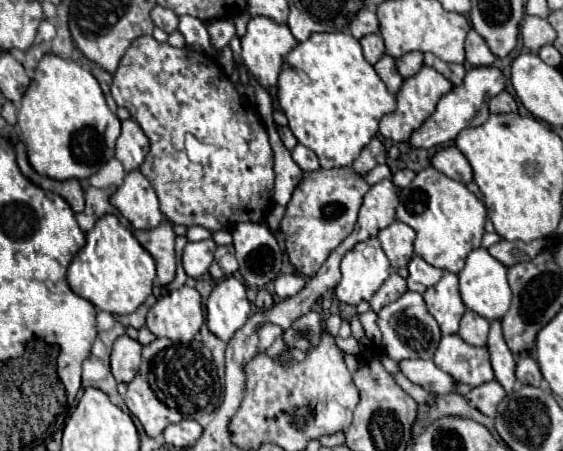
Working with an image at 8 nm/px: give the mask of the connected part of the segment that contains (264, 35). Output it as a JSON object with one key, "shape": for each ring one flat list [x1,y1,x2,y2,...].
{"shape":[[251,17,249,25,247,25,247,33,241,39,241,49,243,49,241,51,241,59,247,65,247,69,253,75,253,79,261,87,271,89,271,87,277,87,279,73,283,69,285,57,287,57,287,53,295,45,297,45,297,39,291,35,291,31,289,31,287,25,279,25,273,19,269,19,269,17]]}

